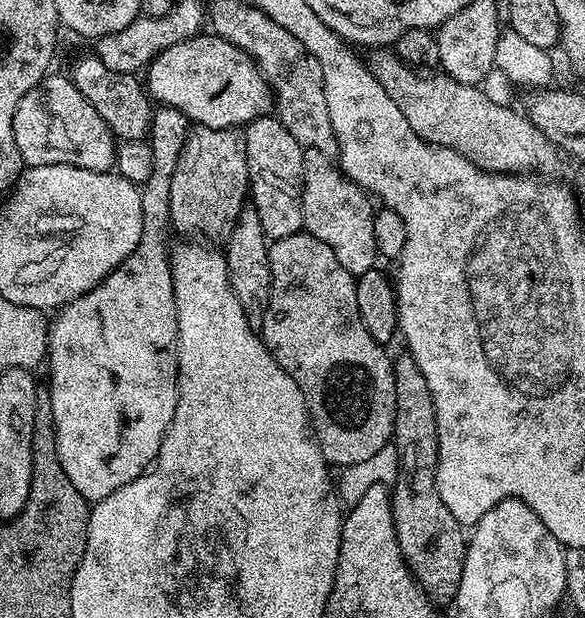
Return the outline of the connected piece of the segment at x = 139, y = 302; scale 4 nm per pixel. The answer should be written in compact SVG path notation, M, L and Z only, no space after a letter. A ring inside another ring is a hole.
M147 213L142 219L142 235L140 244L113 272L96 288L92 288L83 298L72 300L61 307L49 319L48 348L46 356L50 366L50 394L48 400L52 404L52 420L54 421L54 435L56 436L56 452L60 456L60 464L64 472L68 472L68 480L80 496L93 504L104 500L104 496L112 496L116 488L124 488L124 484L132 484L139 476L154 465L154 457L160 452L160 444L166 435L166 429L172 424L172 416L176 412L178 399L178 317L176 316L176 296L174 295L174 277L170 267L170 250L166 246L166 230L168 218L165 213Z

